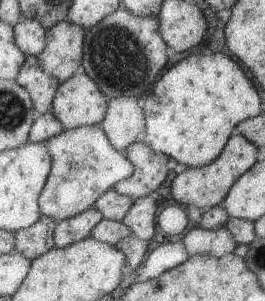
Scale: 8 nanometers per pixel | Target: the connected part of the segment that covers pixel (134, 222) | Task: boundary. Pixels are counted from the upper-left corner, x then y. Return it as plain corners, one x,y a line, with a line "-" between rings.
151,197
138,198
120,223
129,227
134,237
151,242
155,233
155,211
157,211
157,205

